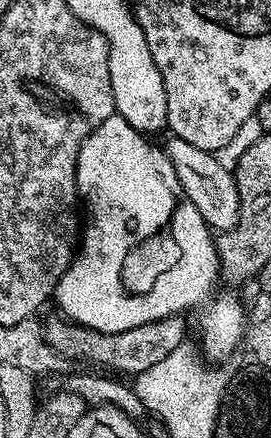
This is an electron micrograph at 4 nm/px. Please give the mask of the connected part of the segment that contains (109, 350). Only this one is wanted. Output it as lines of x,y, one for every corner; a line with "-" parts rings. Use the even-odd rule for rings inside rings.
59,316
54,317
45,322
42,327
42,336
56,353
75,362
76,360
92,362
95,365
92,367
102,368
107,372
118,372
120,375
134,376
145,372
145,368
153,368
153,364
165,360
169,352
184,345
186,338
183,337
187,334
187,326
179,316
162,318
116,334
102,334
96,330
90,330
88,326
78,326
76,322
68,322
-
99,366
104,366
104,368
-
115,370
120,370
120,372

